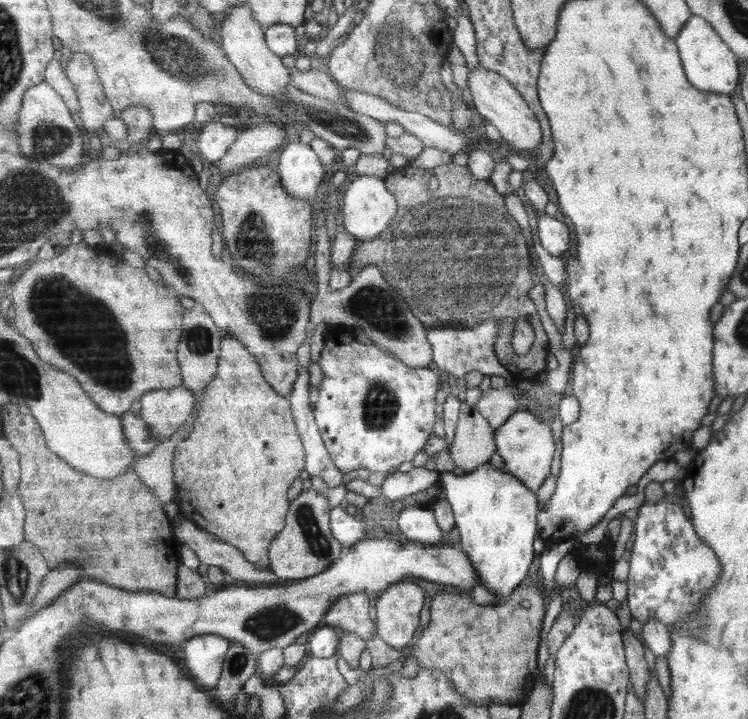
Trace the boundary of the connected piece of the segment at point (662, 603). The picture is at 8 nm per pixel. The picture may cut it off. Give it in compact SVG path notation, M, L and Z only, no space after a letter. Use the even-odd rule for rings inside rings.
M666 499L658 503L645 501L638 508L635 521L635 538L631 551L630 571L626 579L628 587L628 606L631 616L641 624L658 618L668 626L689 622L697 617L698 606L703 597L711 591L711 587L719 580L722 565L714 552L698 537L690 518L681 512L680 506L675 506Z

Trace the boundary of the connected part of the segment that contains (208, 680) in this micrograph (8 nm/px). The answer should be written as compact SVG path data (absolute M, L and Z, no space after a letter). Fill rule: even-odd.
M216 634L199 635L187 640L181 648L180 664L192 679L209 691L215 690L222 675L230 640Z

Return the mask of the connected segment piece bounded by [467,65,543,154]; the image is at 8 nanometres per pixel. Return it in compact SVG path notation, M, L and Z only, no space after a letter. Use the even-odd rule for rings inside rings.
M482 65L469 68L467 77L474 108L480 112L485 122L493 124L500 131L504 140L517 151L526 150L529 154L536 152L543 142L542 125L514 84L511 84L507 77Z

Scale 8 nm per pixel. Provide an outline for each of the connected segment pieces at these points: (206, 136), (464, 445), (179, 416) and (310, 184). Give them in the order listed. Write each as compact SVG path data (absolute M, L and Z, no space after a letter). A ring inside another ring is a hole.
M208 119L207 123L200 127L195 137L200 154L211 164L219 162L237 140L237 130L233 126L212 122Z
M475 404L460 405L460 419L456 428L451 457L465 472L490 463L497 452L495 431Z
M183 385L173 389L150 391L140 400L139 415L149 425L152 436L156 436L161 443L167 442L194 415L194 396Z
M292 142L276 154L283 186L295 198L312 201L329 175L310 143Z

